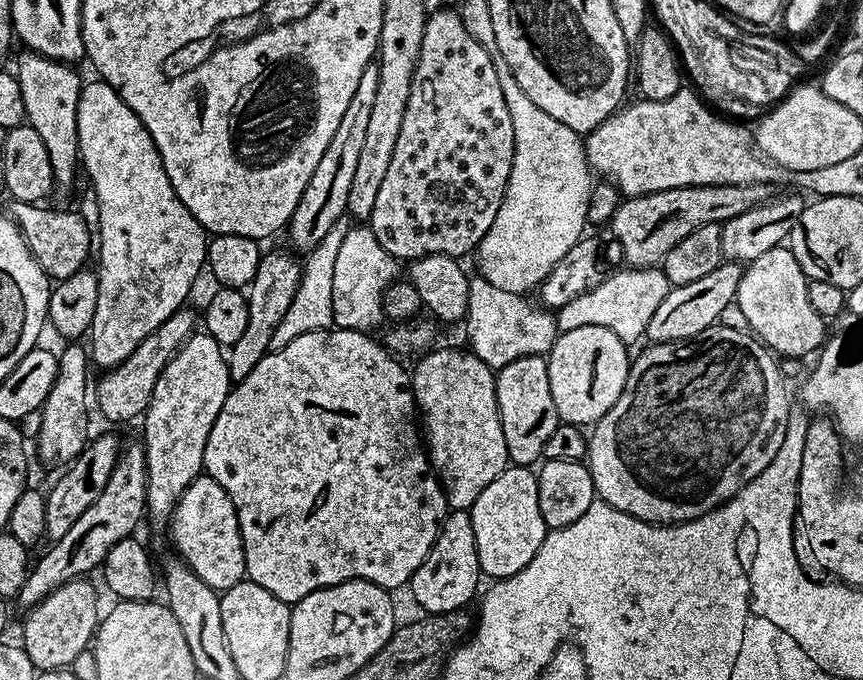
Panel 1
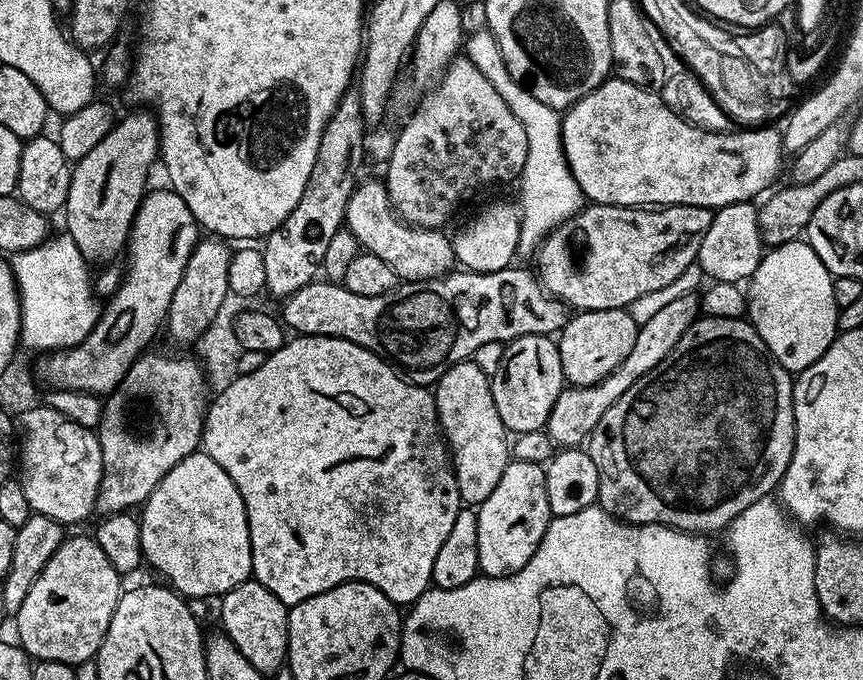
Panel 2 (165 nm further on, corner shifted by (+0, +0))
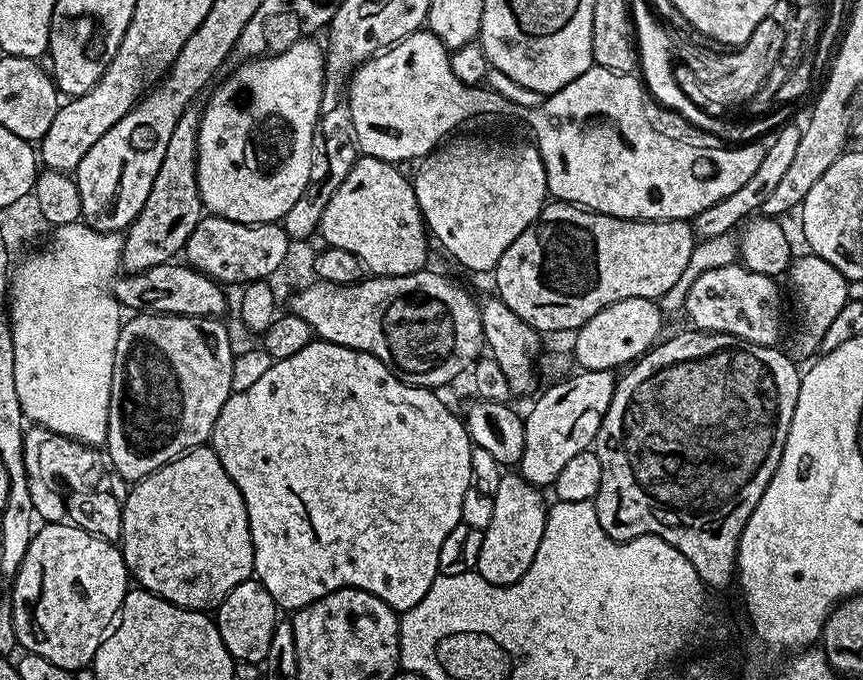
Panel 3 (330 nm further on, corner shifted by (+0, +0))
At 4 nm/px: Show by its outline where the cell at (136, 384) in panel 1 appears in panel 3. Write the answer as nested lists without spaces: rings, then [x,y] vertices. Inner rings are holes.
[[[204,214],[198,226],[194,226],[194,234],[190,234],[183,255],[197,272],[203,272],[221,285],[239,285],[250,280],[272,278],[288,256],[288,244],[290,237],[279,223],[243,224],[221,216]]]

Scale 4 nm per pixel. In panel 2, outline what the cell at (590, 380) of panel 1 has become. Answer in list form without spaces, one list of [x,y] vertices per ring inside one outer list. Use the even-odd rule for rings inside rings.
[[[623,308],[601,312],[577,311],[558,333],[564,379],[572,386],[590,386],[609,376],[630,354],[634,323],[631,314]]]

